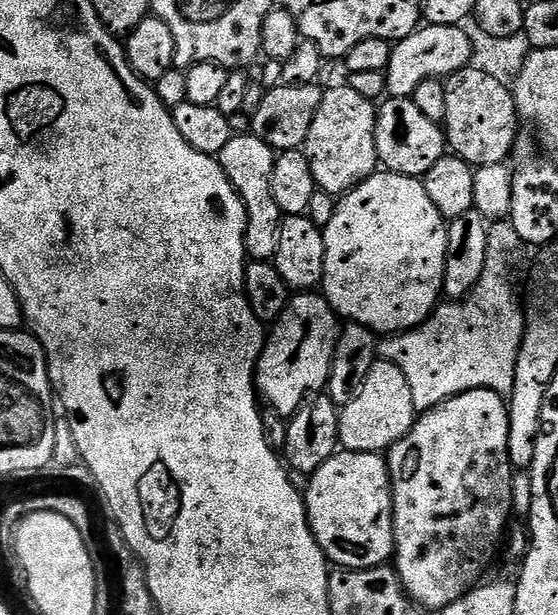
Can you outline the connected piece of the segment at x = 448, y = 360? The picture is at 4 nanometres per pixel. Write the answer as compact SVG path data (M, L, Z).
M509 164L484 165L474 175L474 208L487 219L502 217L489 226L488 255L484 259L484 271L477 281L473 291L463 299L450 299L435 308L434 312L416 329L408 329L404 333L390 335L381 342L380 357L383 361L390 361L404 375L410 378L412 387L412 403L415 410L425 411L435 409L441 401L447 401L461 393L473 389L491 389L497 393L508 395L516 379L516 359L520 355L522 337L526 334L526 318L523 306L514 297L514 285L510 282L510 272L514 269L514 252L520 249L520 242L516 231L509 220L512 195L512 169Z

